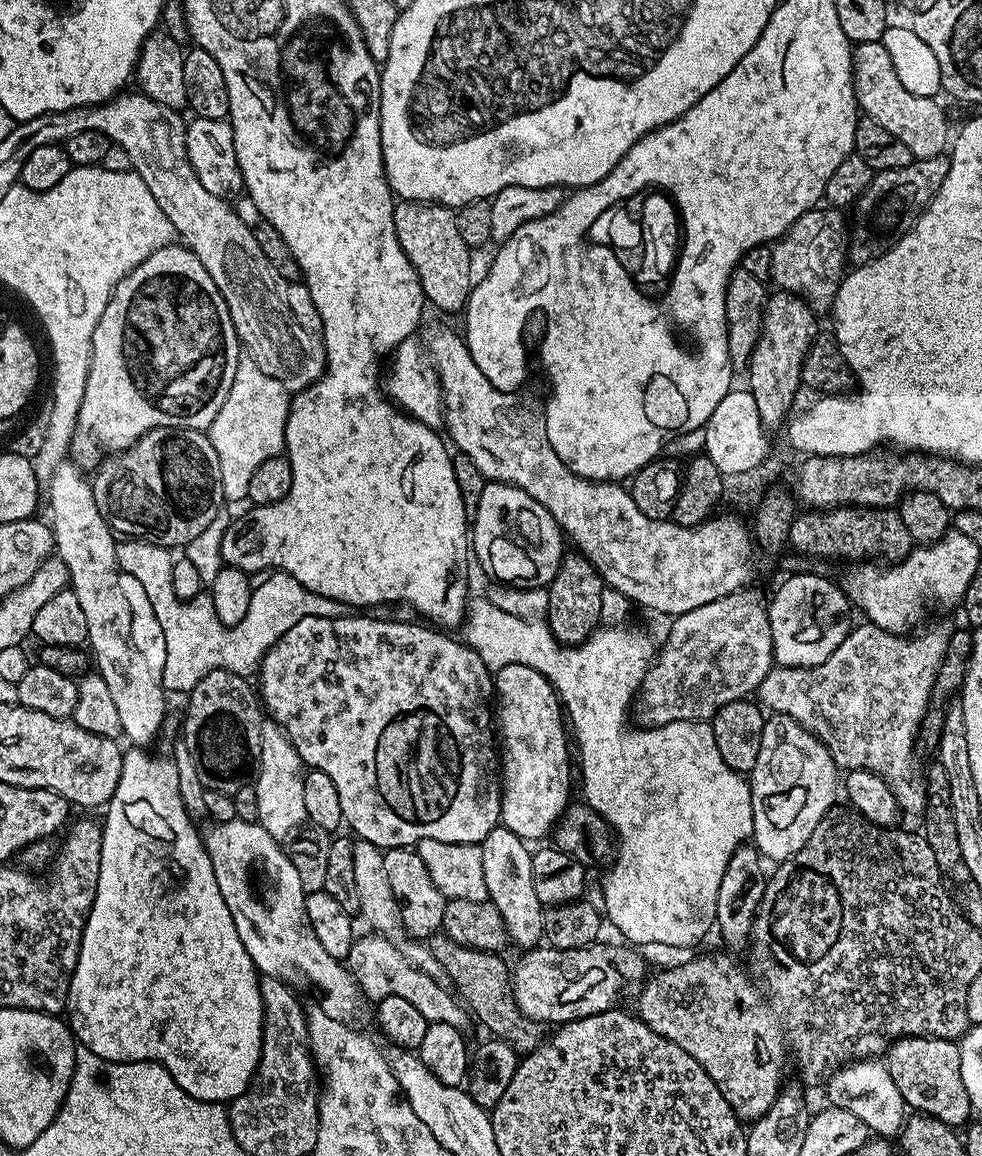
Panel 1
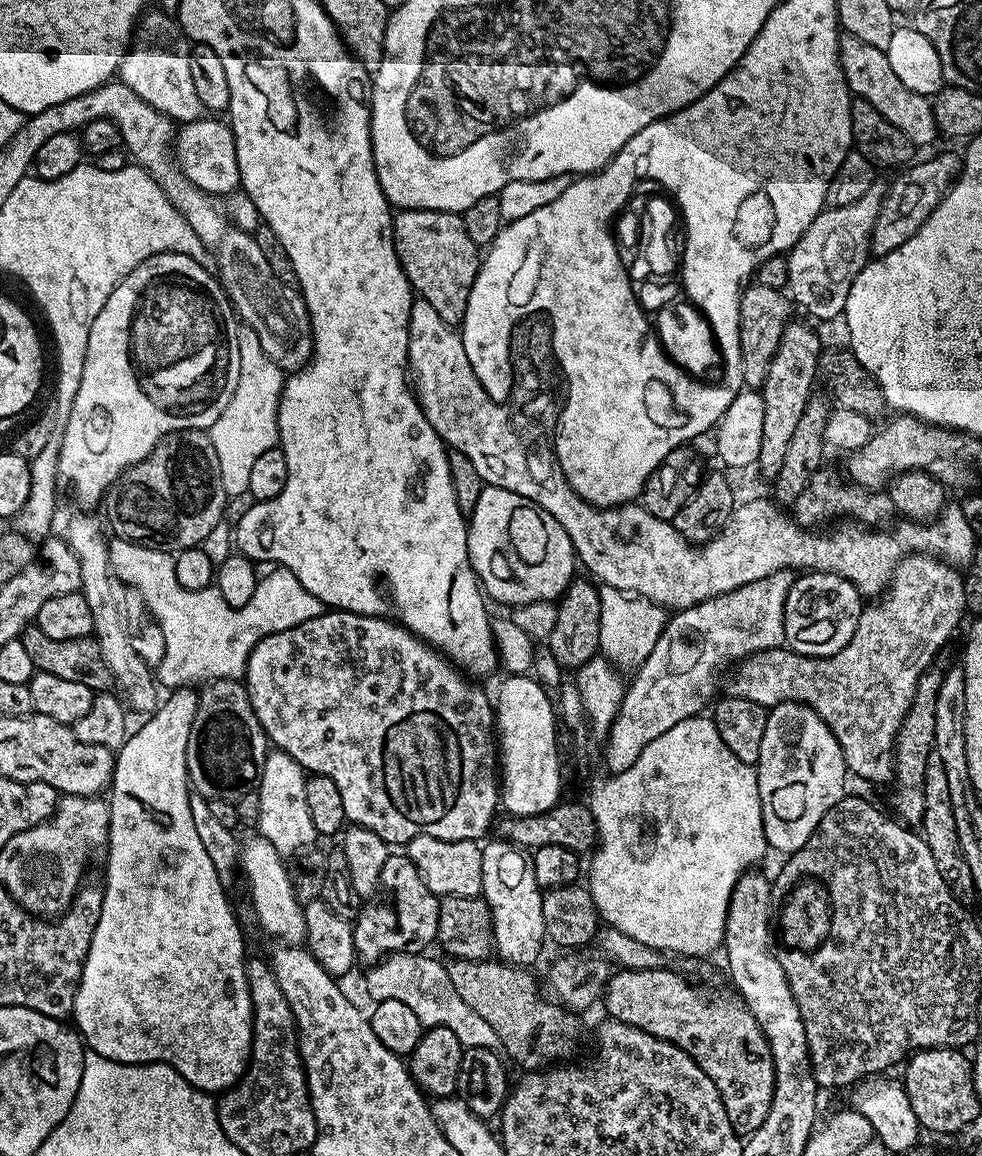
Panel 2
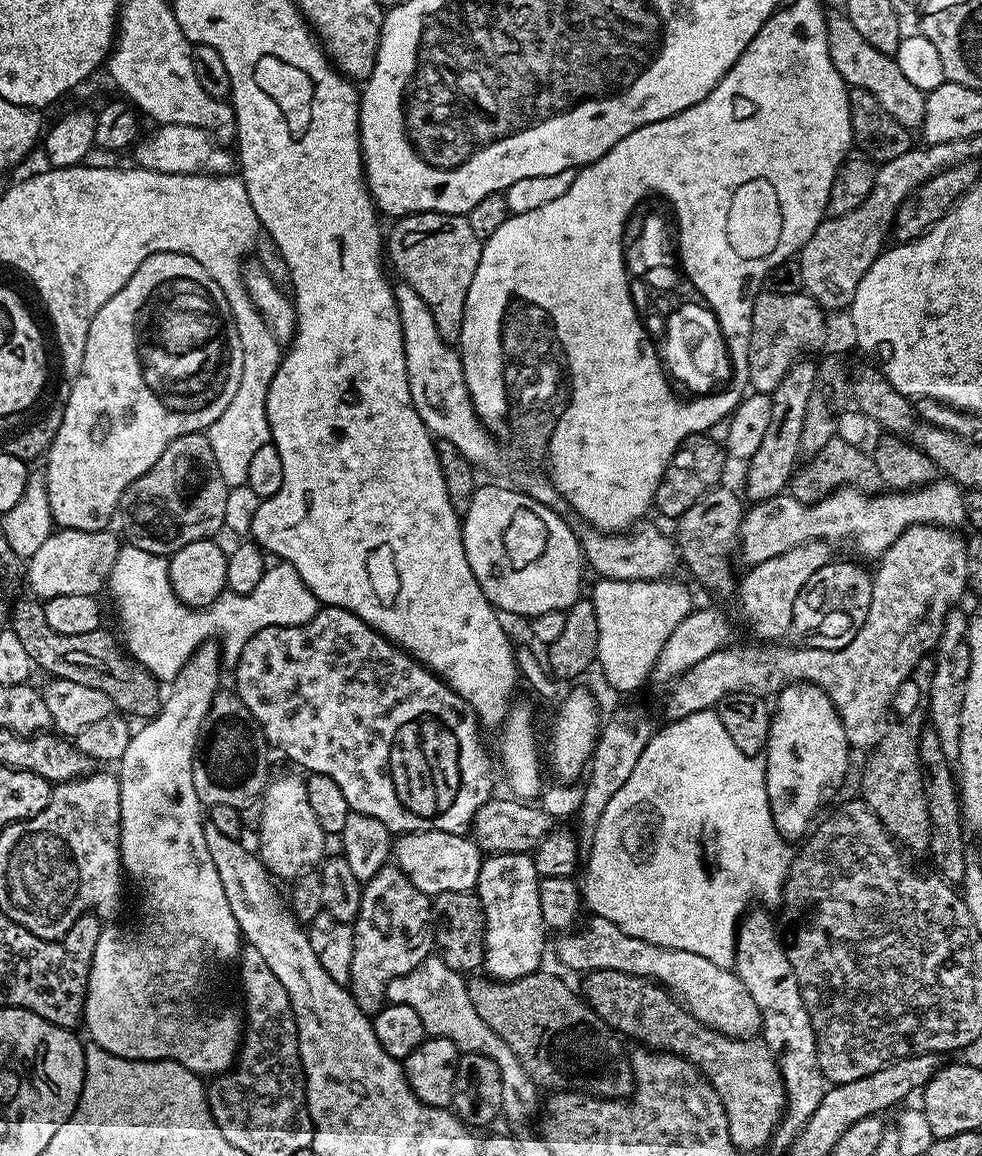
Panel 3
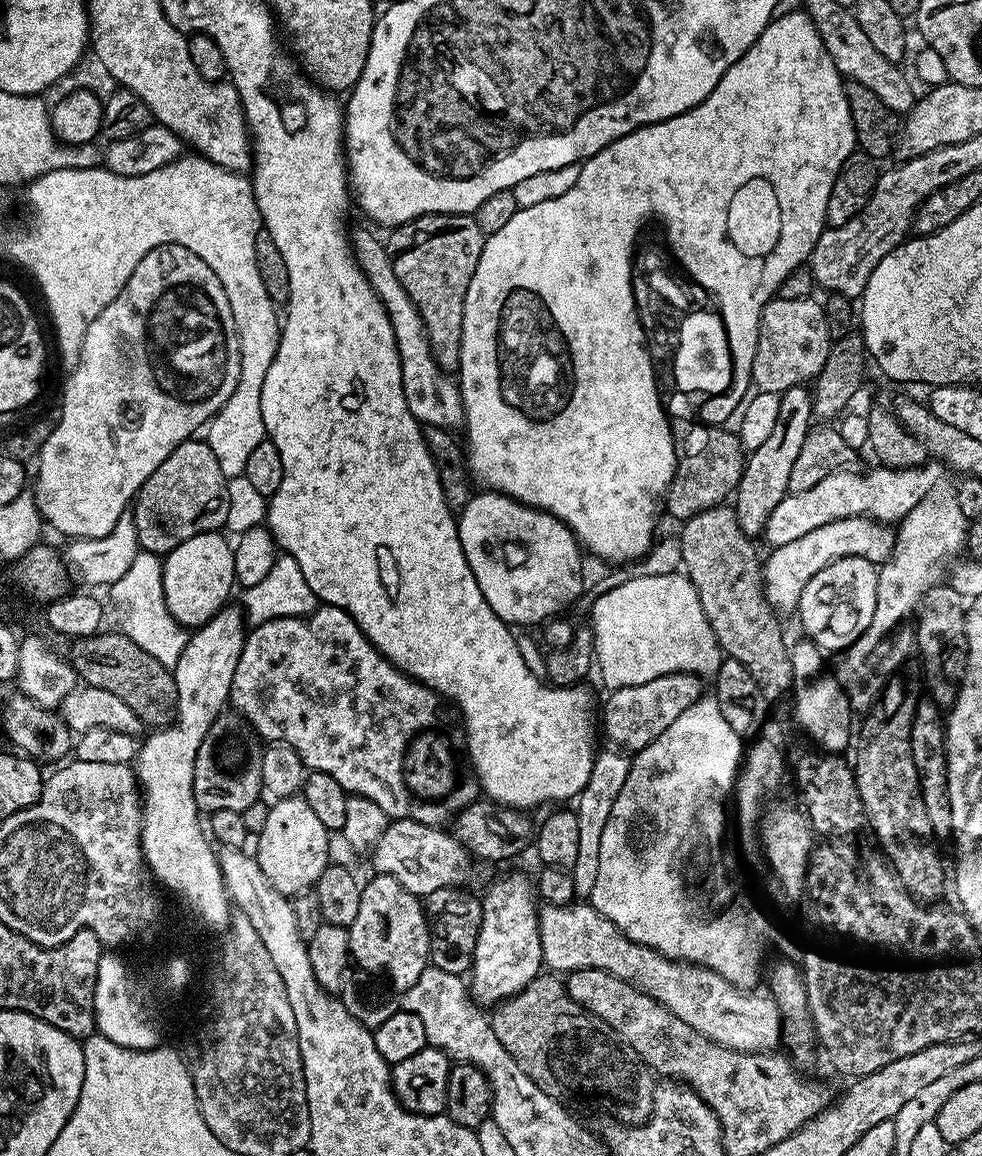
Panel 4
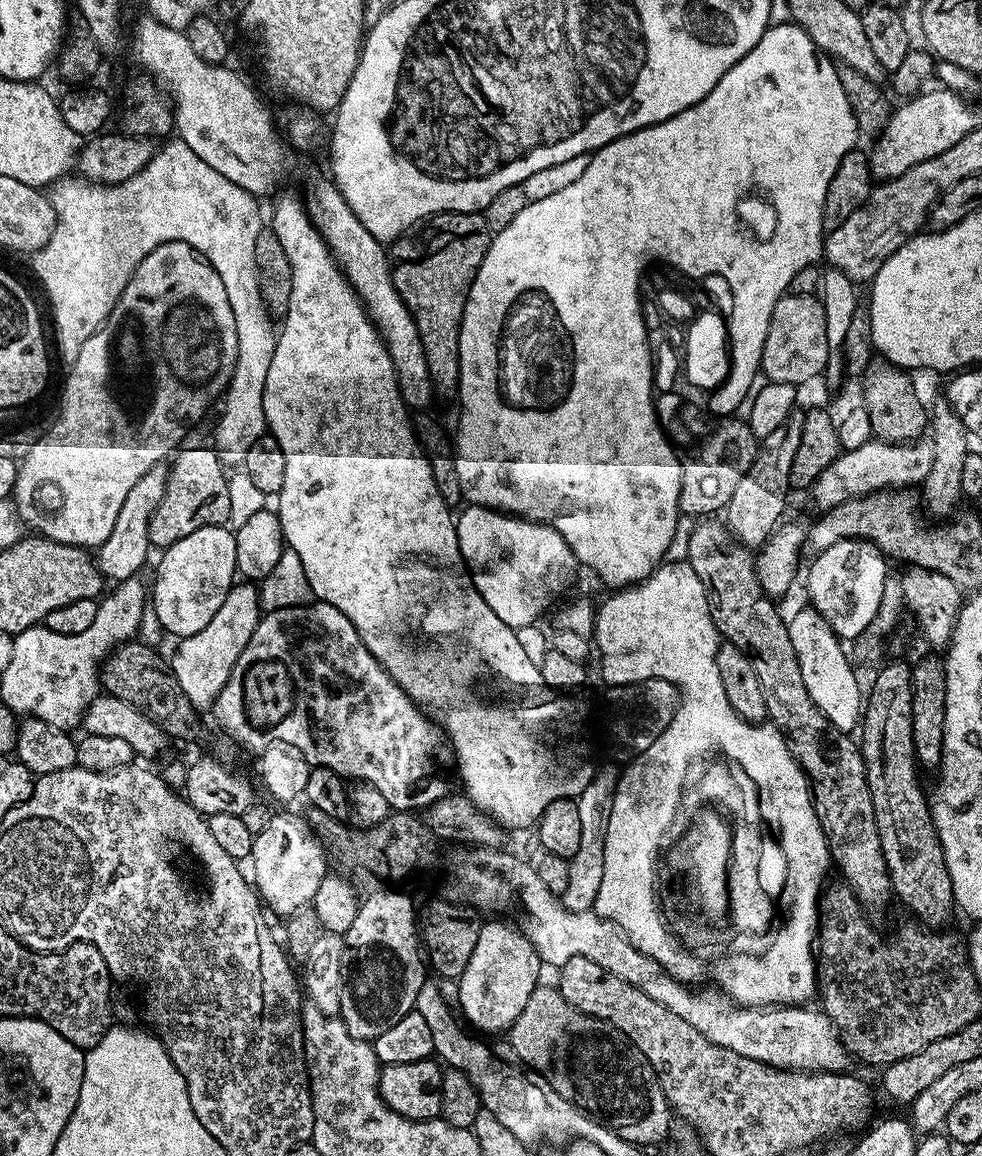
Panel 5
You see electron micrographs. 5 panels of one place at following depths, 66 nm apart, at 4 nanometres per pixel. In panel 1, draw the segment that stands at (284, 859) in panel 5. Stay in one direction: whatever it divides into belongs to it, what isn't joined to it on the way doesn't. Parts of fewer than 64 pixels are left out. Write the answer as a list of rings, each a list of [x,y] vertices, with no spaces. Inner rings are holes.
[[[268,718],[260,725],[260,767],[254,777],[258,798],[258,823],[274,839],[287,841],[305,827],[308,815],[302,799],[304,772],[298,750],[288,741],[288,736],[275,720]]]

